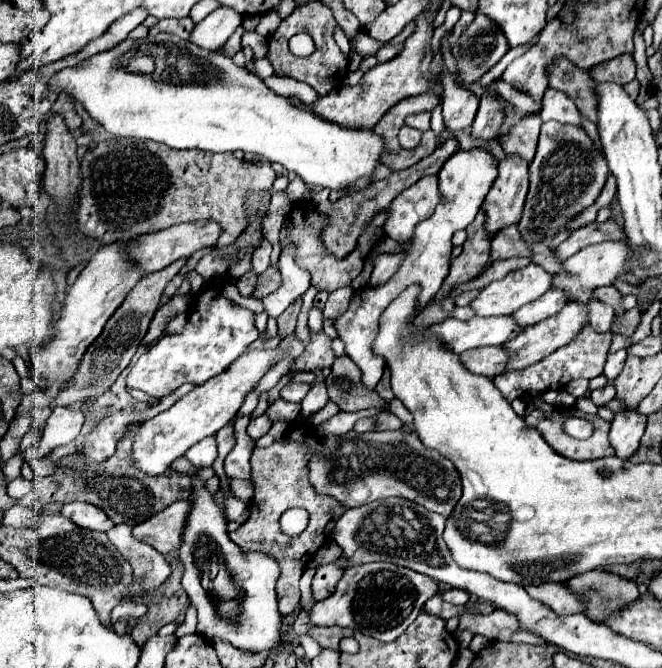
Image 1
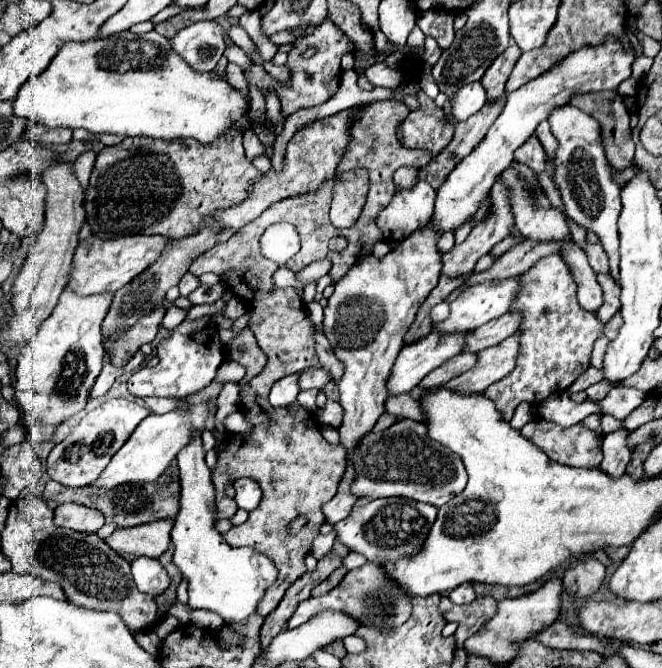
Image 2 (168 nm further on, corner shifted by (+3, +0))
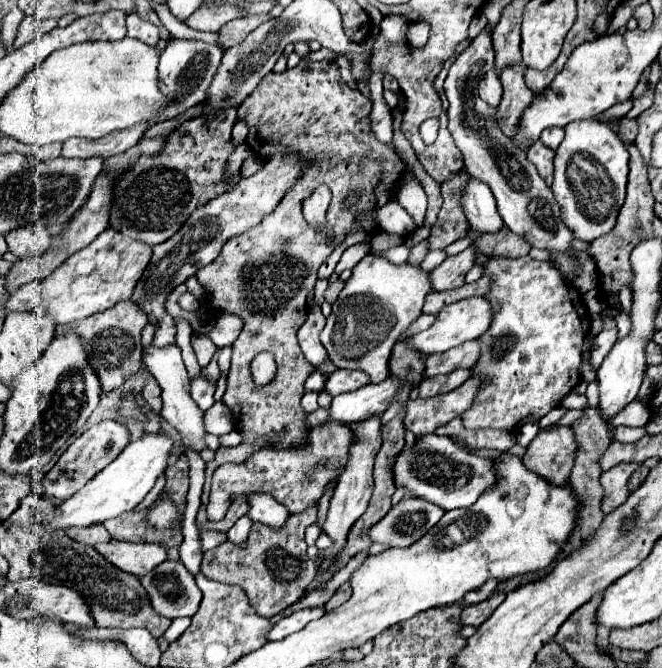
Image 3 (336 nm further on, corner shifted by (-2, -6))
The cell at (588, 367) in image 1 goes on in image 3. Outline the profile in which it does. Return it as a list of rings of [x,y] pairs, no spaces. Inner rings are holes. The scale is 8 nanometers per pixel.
[[[531,256],[521,258],[491,258],[483,266],[483,276],[491,278],[491,290],[485,294],[493,310],[493,322],[487,332],[479,336],[481,354],[473,376],[483,378],[479,394],[465,414],[461,414],[463,426],[469,430],[515,430],[517,426],[543,418],[551,408],[559,406],[561,400],[575,390],[579,384],[581,346],[589,332],[591,318],[583,306],[579,292],[569,286],[557,268],[549,262],[537,262]]]

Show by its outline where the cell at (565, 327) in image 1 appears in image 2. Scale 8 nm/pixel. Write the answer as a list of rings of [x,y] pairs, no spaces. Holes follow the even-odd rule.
[[[518,332],[504,342],[496,344],[494,348],[486,348],[478,354],[478,364],[464,372],[462,376],[456,376],[446,384],[446,388],[458,390],[458,392],[484,392],[490,384],[502,380],[514,370],[516,356],[520,352],[520,338]]]

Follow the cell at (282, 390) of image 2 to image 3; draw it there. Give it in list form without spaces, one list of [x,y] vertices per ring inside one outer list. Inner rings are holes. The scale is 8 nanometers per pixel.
[[[315,368],[315,370],[311,372],[311,376],[307,378],[307,382],[305,382],[305,390],[321,392],[321,390],[323,390],[323,386],[325,386],[325,382],[327,382],[327,374]]]

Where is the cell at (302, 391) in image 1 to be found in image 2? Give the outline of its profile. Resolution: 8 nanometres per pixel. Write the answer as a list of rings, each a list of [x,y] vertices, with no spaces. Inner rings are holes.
[[[310,368],[310,370],[302,372],[300,378],[298,378],[300,390],[308,390],[308,388],[318,388],[320,390],[328,382],[330,382],[330,376],[324,368]]]

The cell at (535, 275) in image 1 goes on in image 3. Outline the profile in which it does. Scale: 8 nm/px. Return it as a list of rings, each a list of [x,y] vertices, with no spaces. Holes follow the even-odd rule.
[[[483,296],[467,298],[467,300],[455,302],[455,304],[451,304],[451,306],[445,306],[445,308],[437,314],[433,326],[427,328],[427,330],[423,330],[423,332],[419,332],[419,334],[415,334],[415,336],[411,336],[411,338],[407,340],[407,344],[409,344],[411,348],[415,348],[417,352],[427,354],[427,356],[429,356],[429,354],[439,354],[439,352],[445,352],[445,350],[449,350],[449,348],[455,348],[455,346],[459,346],[459,344],[463,344],[463,342],[467,342],[467,340],[479,338],[479,336],[491,326],[491,318],[493,318],[493,316],[491,316],[491,306],[487,304],[487,300],[485,300]]]

